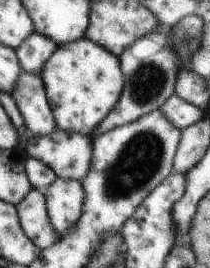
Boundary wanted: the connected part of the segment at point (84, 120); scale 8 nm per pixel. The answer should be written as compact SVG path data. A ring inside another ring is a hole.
M85 37L57 46L43 65L40 77L56 127L85 136L91 136L114 109L124 85L119 58Z

